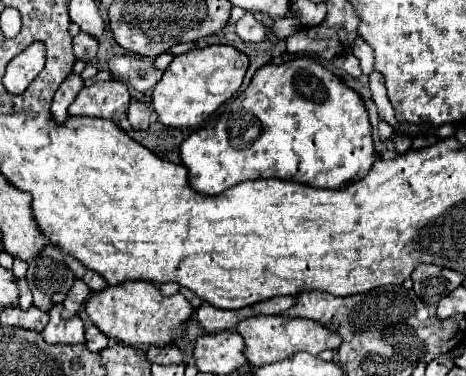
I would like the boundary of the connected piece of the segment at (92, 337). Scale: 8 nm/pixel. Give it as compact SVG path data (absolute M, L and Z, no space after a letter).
M88 327L86 329L86 347L90 349L90 351L94 351L94 353L98 353L98 351L102 351L104 347L108 347L108 343L110 343L110 339L98 329L98 327Z

